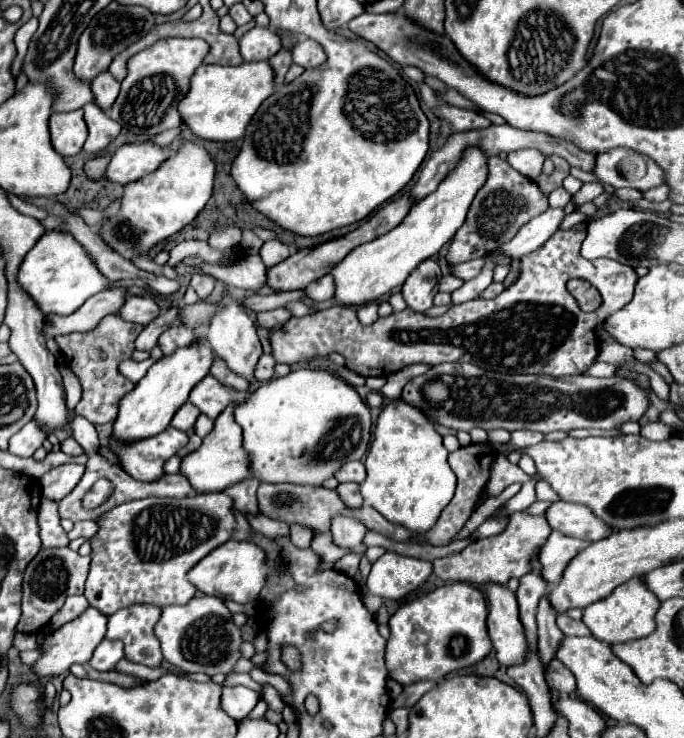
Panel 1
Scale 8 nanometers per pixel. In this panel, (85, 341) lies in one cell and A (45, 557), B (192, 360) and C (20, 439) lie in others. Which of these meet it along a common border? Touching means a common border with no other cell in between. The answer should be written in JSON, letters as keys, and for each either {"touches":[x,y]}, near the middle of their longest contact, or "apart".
{"A":"apart","B":{"touches":[119,401]},"C":"apart"}

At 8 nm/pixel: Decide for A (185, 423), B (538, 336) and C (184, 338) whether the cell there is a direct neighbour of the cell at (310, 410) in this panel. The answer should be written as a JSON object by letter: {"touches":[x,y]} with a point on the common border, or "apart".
{"A":"apart","B":{"touches":[300,364]},"C":"apart"}

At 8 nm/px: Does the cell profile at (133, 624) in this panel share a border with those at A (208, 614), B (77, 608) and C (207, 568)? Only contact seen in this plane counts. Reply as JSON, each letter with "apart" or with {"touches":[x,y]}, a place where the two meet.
{"A":{"touches":[157,636]},"B":"apart","C":"apart"}

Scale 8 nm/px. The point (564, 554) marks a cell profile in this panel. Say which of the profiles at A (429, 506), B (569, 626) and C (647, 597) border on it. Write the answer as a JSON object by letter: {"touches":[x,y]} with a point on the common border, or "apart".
{"A":"apart","B":"apart","C":"apart"}

